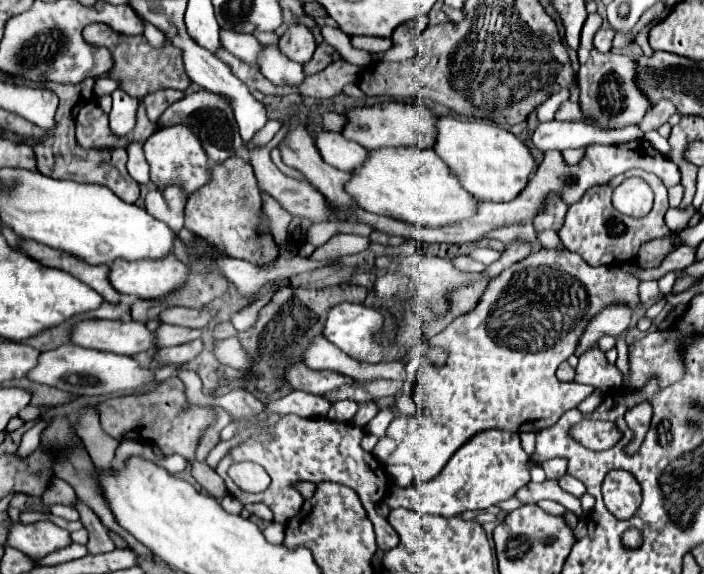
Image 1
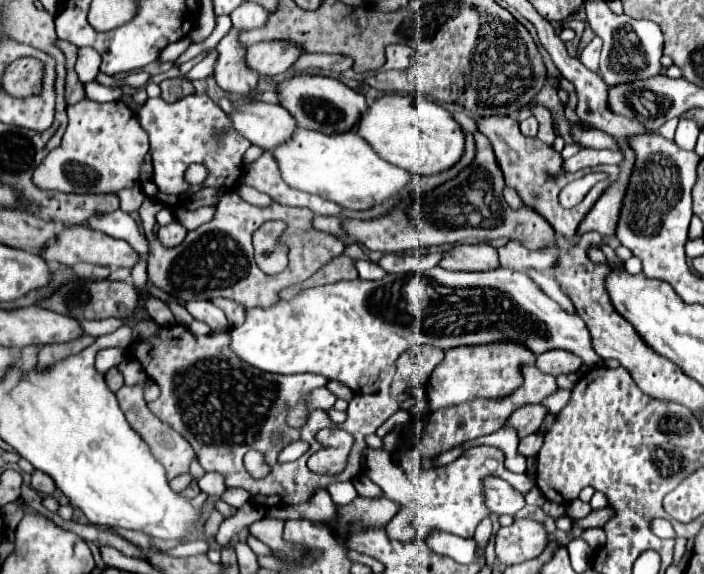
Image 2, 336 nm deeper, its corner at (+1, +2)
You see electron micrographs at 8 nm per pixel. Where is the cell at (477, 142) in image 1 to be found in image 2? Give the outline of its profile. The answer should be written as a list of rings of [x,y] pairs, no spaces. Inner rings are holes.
[[[388,94],[376,98],[368,104],[368,114],[360,118],[360,126],[356,126],[354,132],[370,142],[380,158],[420,176],[438,174],[454,166],[464,150],[464,132],[452,114],[440,104],[414,94]]]

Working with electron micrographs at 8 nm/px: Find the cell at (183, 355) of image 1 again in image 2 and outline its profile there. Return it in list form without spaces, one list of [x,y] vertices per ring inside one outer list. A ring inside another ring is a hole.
[[[116,366],[106,372],[106,384],[108,384],[108,388],[112,392],[118,392],[124,386],[124,376],[122,376],[122,372]]]

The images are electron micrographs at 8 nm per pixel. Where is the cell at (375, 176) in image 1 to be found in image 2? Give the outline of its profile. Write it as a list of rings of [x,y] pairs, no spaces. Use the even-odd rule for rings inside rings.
[[[296,128],[296,134],[284,146],[272,150],[284,182],[296,190],[318,194],[338,206],[352,210],[368,210],[384,202],[400,188],[410,184],[410,174],[398,166],[384,162],[368,142],[354,132],[348,134],[320,134],[318,130]]]

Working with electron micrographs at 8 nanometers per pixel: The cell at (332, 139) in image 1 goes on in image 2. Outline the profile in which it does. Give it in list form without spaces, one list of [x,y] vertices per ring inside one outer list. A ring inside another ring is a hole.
[[[244,102],[234,106],[228,116],[238,134],[264,150],[286,142],[296,130],[296,120],[278,104]]]

